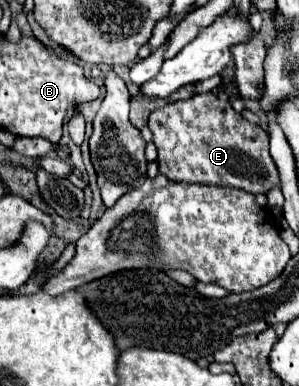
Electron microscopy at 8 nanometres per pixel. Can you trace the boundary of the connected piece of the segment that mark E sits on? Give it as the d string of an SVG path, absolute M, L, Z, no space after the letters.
M198 94L190 100L180 100L174 104L168 104L162 110L154 110L148 120L148 128L154 134L154 144L158 150L158 168L160 174L164 174L172 182L184 182L184 184L218 184L218 186L230 186L230 188L244 188L252 194L268 194L272 188L280 186L276 164L268 152L268 136L266 130L258 124L252 124L242 118L242 114L236 114L230 106L230 102L218 100L214 94Z

